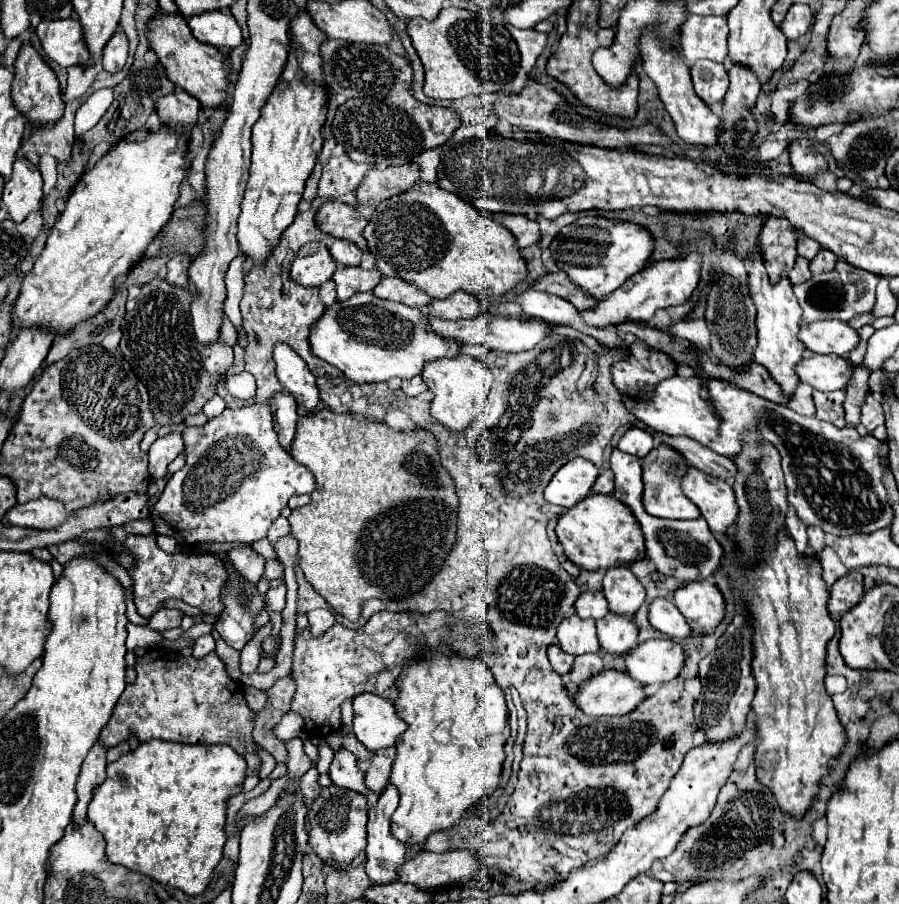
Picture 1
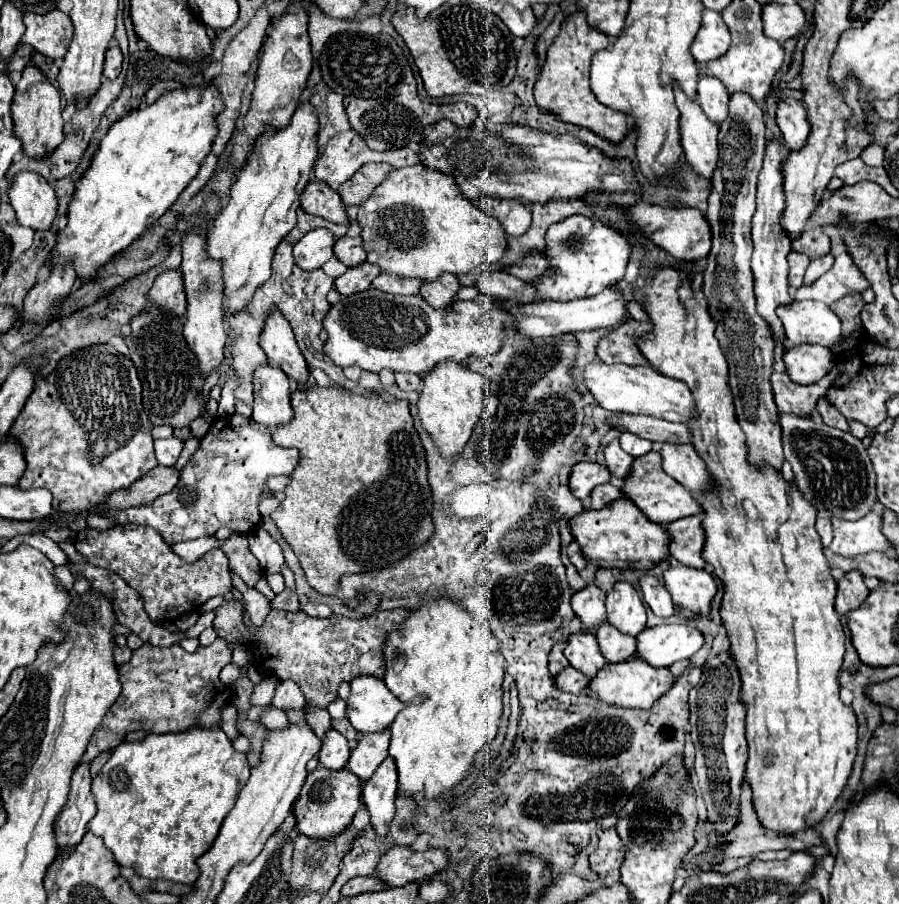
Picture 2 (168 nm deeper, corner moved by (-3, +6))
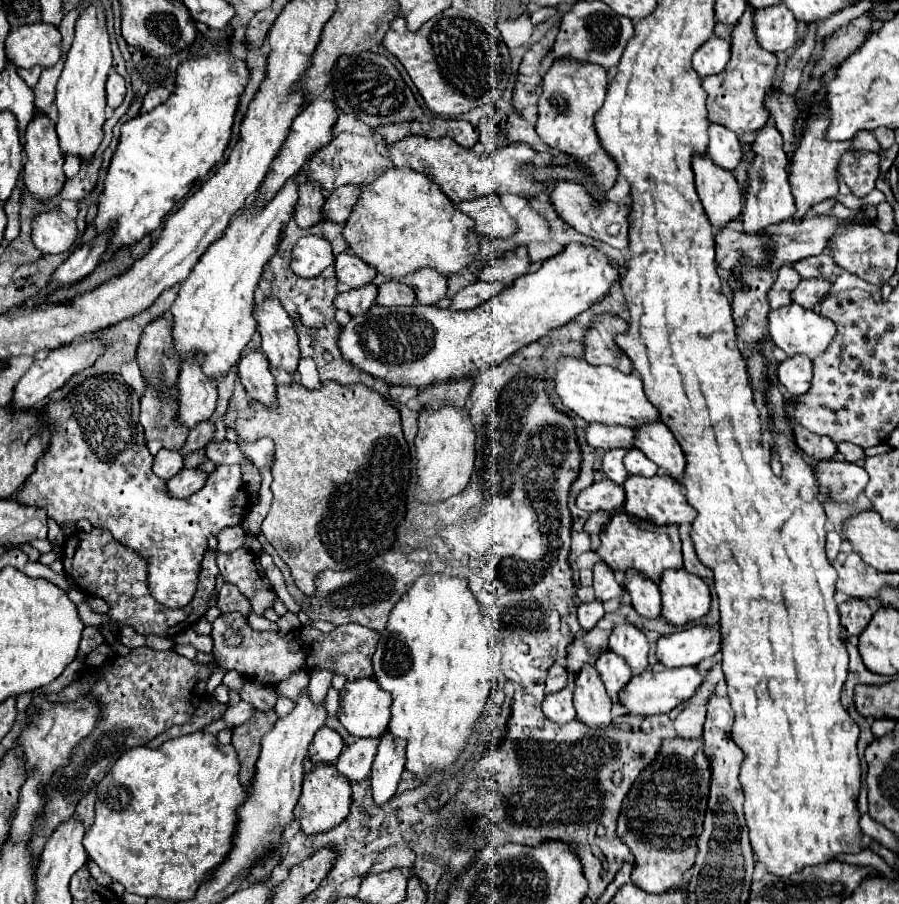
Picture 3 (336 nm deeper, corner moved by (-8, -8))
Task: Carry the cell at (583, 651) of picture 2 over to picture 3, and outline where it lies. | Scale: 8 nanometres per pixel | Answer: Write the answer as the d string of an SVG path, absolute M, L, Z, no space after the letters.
M587 665L575 675L575 709L577 719L593 729L607 727L611 723L611 699L597 675L595 665Z

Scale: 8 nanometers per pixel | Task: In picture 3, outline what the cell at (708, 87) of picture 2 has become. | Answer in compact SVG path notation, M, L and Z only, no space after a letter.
M721 123L709 125L709 157L715 165L733 171L741 159L741 141Z

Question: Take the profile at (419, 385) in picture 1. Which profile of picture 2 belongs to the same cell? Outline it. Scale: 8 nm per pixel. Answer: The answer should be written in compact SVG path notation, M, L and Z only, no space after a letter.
M394 373L394 377L396 377L396 385L402 391L418 391L422 385L422 377L414 373Z

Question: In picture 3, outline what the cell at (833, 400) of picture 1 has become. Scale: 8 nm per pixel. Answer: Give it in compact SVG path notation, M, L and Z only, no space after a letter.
M837 443L837 449L839 449L839 453L841 453L847 461L853 461L853 463L865 457L865 455L863 455L863 449L857 447L857 445L853 445L853 443Z

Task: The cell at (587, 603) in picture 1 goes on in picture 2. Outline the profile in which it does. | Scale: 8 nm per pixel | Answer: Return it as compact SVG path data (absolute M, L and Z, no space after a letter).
M594 583L586 585L572 595L572 609L586 627L596 629L604 623L604 591Z

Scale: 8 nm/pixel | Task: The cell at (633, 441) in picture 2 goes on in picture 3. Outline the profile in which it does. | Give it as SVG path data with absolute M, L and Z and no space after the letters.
M631 449L627 451L625 459L625 469L629 471L629 475L643 475L643 477L653 477L657 473L657 465L645 457L643 451L637 451L637 449Z

